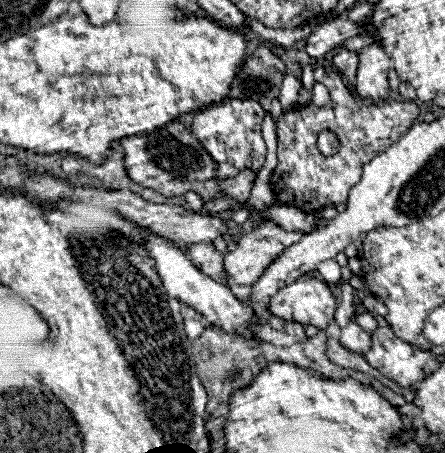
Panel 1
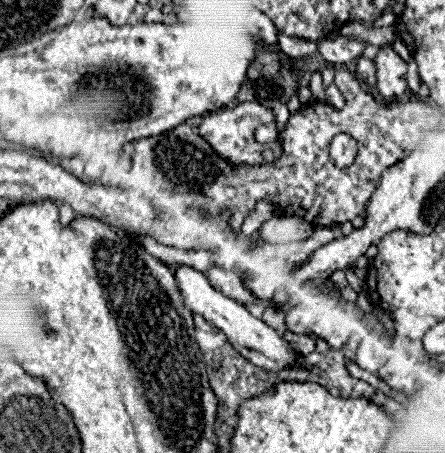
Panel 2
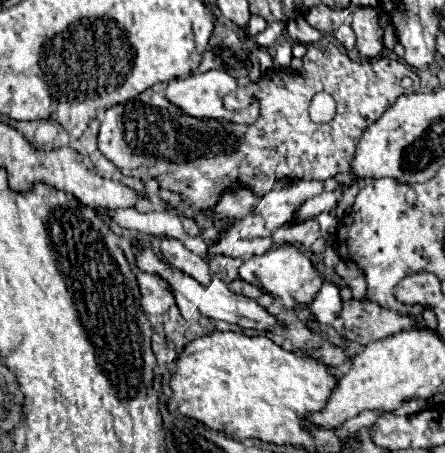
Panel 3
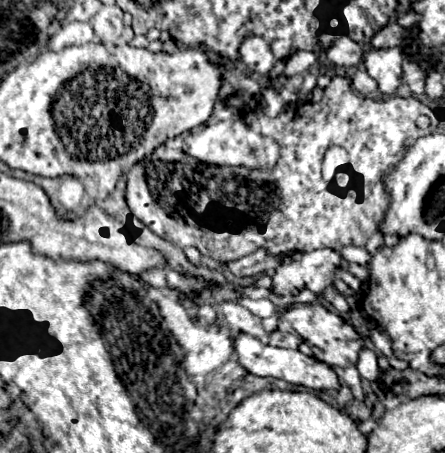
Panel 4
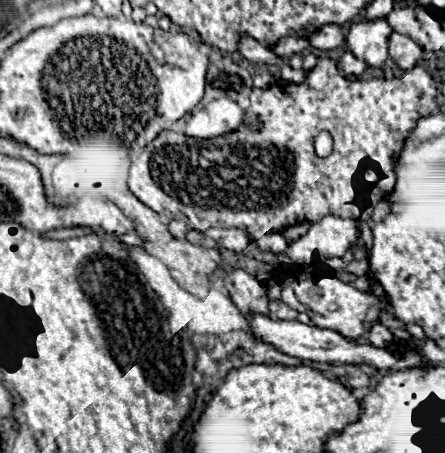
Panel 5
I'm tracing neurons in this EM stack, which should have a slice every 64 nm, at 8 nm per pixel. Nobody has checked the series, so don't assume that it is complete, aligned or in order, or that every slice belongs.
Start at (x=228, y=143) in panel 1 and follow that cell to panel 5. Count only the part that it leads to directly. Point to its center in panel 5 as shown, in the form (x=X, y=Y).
(x=222, y=117)

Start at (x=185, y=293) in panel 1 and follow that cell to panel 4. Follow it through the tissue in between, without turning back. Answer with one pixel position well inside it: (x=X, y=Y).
(x=295, y=368)

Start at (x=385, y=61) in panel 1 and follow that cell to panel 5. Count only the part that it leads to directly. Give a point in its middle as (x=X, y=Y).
(x=369, y=40)

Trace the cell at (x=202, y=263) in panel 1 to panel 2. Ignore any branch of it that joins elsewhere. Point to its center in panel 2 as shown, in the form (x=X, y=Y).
(x=229, y=282)

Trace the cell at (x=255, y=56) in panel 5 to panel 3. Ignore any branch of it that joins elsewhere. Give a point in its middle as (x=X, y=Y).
(x=233, y=5)

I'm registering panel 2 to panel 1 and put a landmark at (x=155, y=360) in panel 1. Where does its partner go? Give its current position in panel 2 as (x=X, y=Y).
(x=164, y=369)

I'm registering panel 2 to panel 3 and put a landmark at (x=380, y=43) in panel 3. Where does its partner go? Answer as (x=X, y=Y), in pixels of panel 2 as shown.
(x=405, y=75)

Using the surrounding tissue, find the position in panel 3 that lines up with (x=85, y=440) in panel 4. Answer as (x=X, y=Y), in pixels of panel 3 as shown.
(x=48, y=394)

